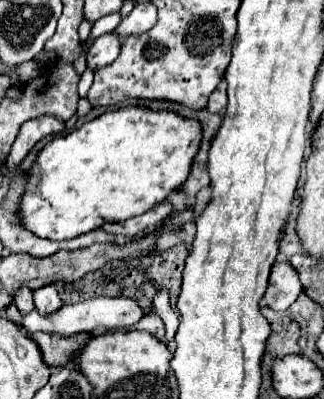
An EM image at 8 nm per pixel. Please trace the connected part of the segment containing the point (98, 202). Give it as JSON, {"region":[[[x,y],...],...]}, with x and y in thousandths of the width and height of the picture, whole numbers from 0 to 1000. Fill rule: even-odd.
{"region":[[[389,266],[327,281],[284,306],[253,311],[210,341],[179,341],[130,371],[111,411],[130,426],[111,486],[74,486],[62,546],[86,576],[130,596],[204,602],[296,576],[327,556],[383,556],[475,521],[549,476],[593,431],[593,406],[623,351],[611,296],[568,296],[537,276],[463,276],[444,266]]]}

